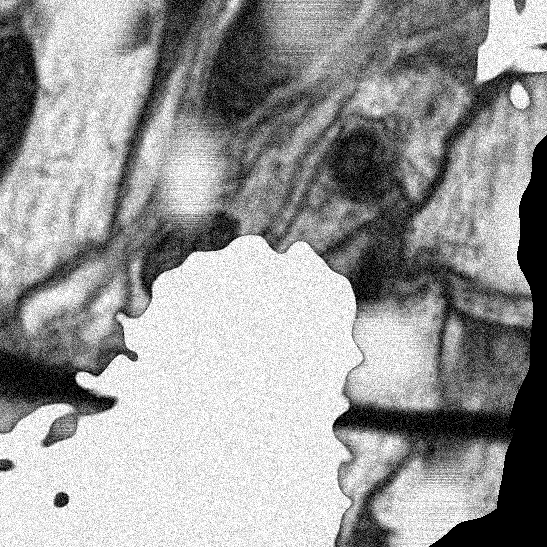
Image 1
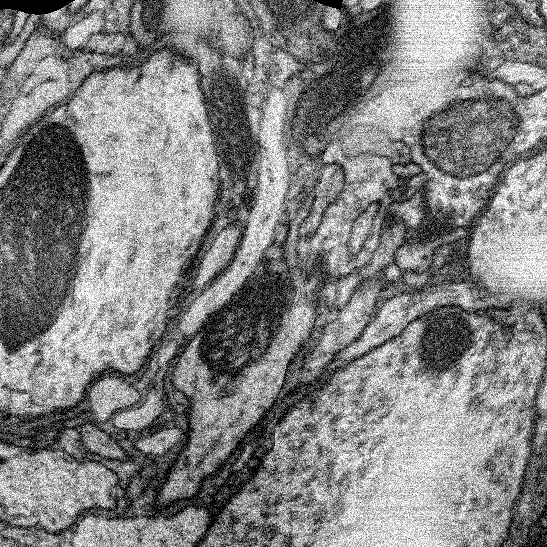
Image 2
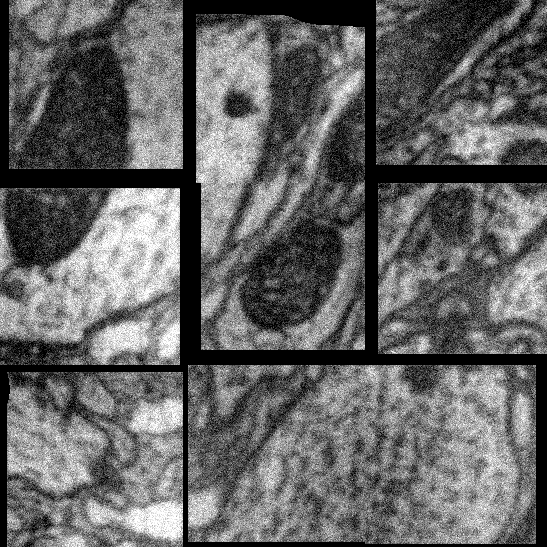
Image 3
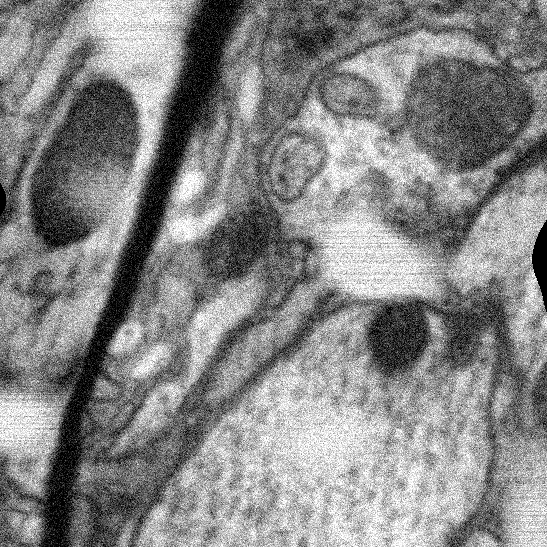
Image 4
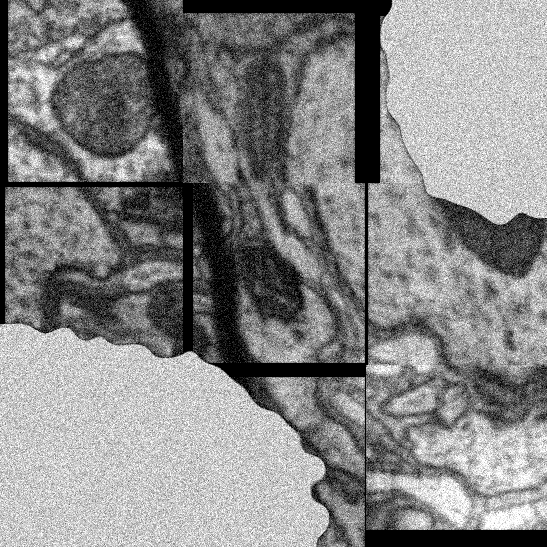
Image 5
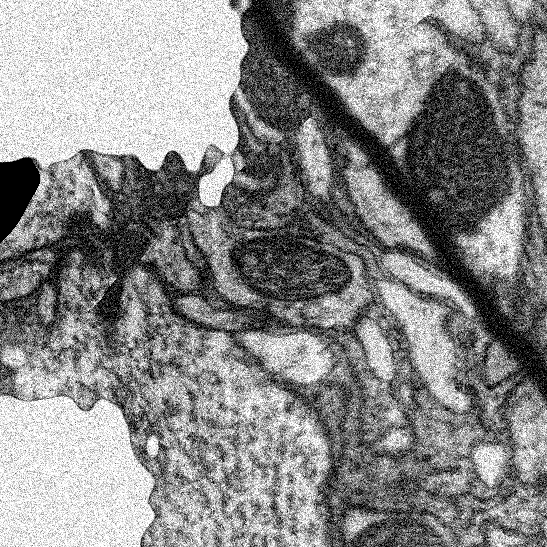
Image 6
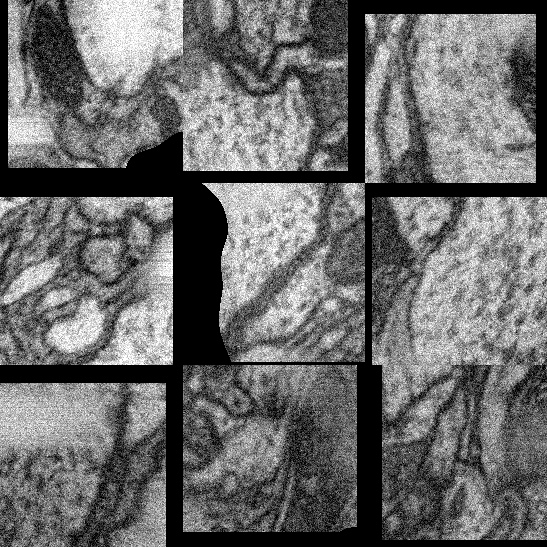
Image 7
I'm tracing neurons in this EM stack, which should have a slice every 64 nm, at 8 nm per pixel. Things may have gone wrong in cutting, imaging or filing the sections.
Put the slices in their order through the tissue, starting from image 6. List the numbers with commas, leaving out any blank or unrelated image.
6, 1, 3, 7, 2, 5, 4

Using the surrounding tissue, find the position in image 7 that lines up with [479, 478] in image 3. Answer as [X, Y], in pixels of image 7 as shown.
[449, 336]

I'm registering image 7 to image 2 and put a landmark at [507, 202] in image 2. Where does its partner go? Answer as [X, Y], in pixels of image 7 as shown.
[306, 194]

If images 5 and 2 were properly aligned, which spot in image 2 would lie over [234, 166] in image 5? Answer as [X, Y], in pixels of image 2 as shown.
[266, 185]

